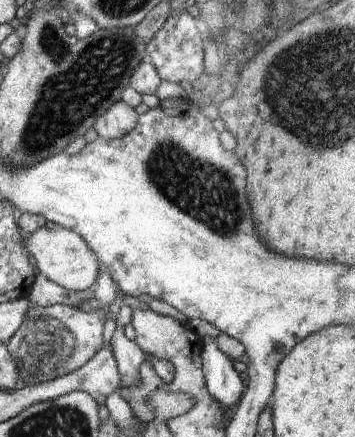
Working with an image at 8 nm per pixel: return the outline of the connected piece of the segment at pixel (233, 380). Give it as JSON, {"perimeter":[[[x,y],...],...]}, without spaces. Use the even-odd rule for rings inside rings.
{"perimeter":[[[202,336],[202,343],[200,357],[208,393],[222,405],[224,412],[231,414],[242,399],[244,383],[234,369],[234,361],[220,351],[214,337]]]}

